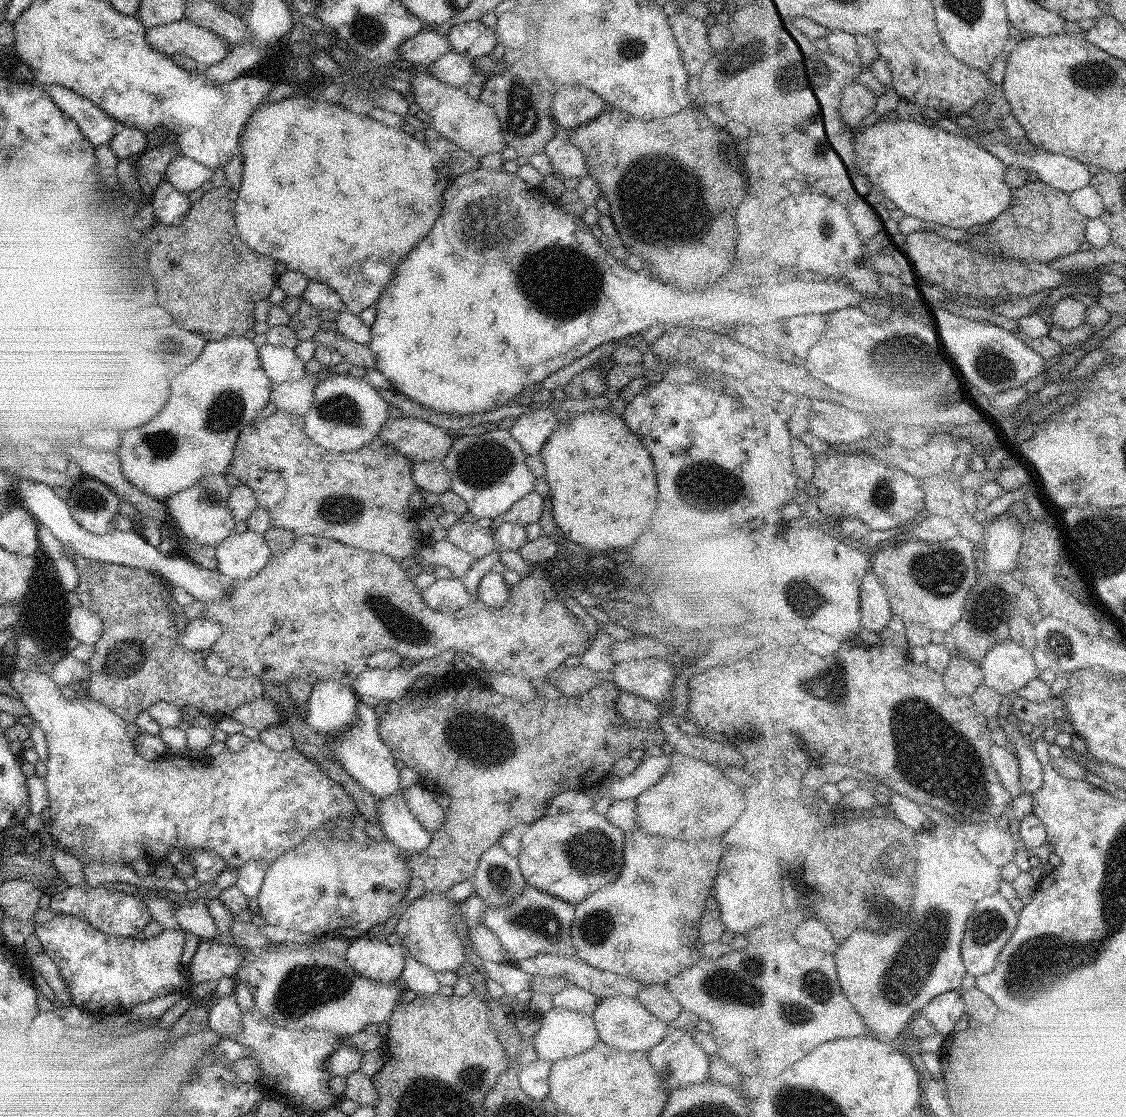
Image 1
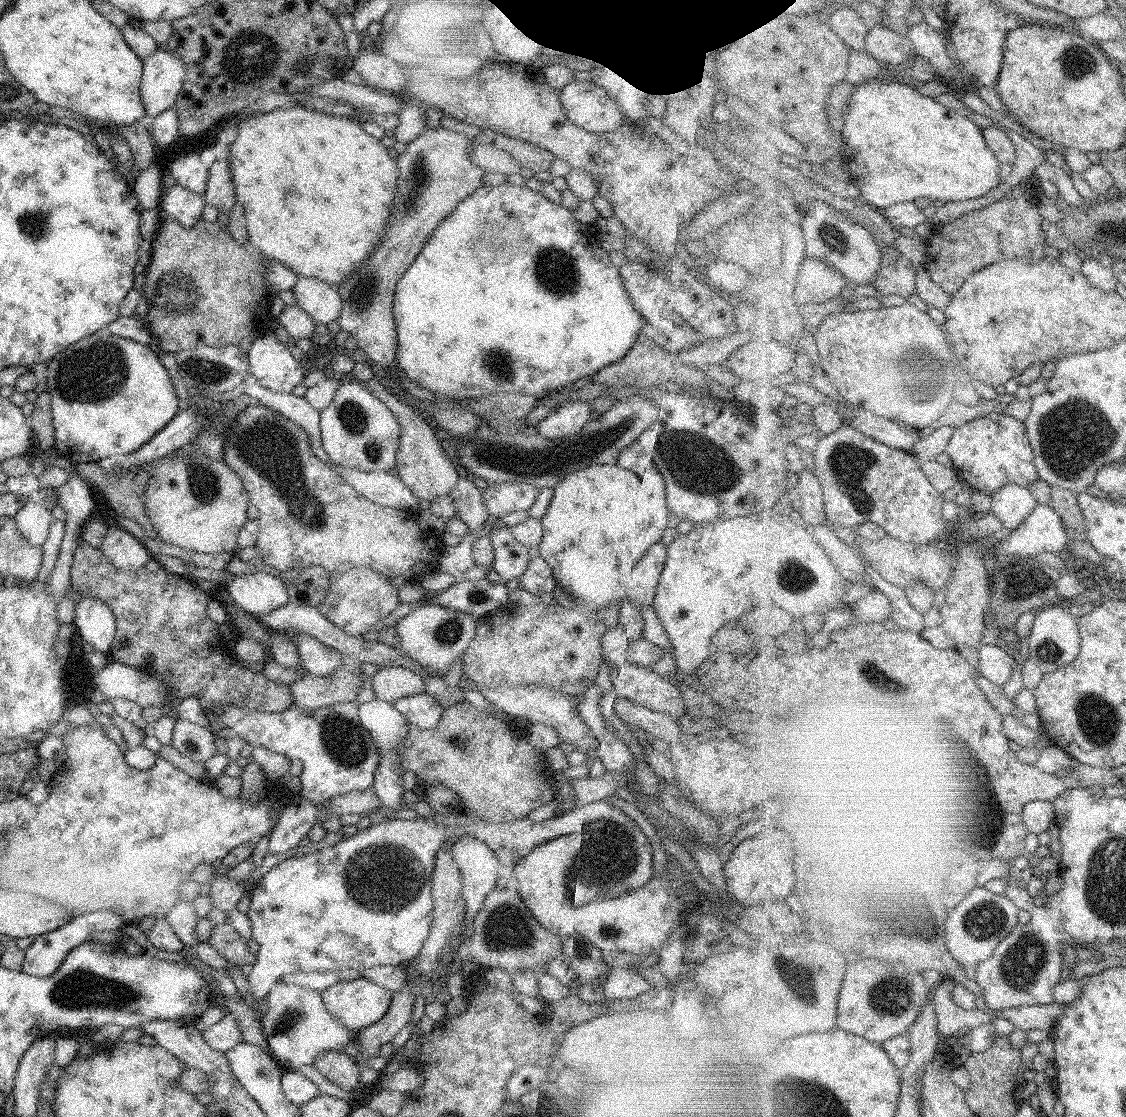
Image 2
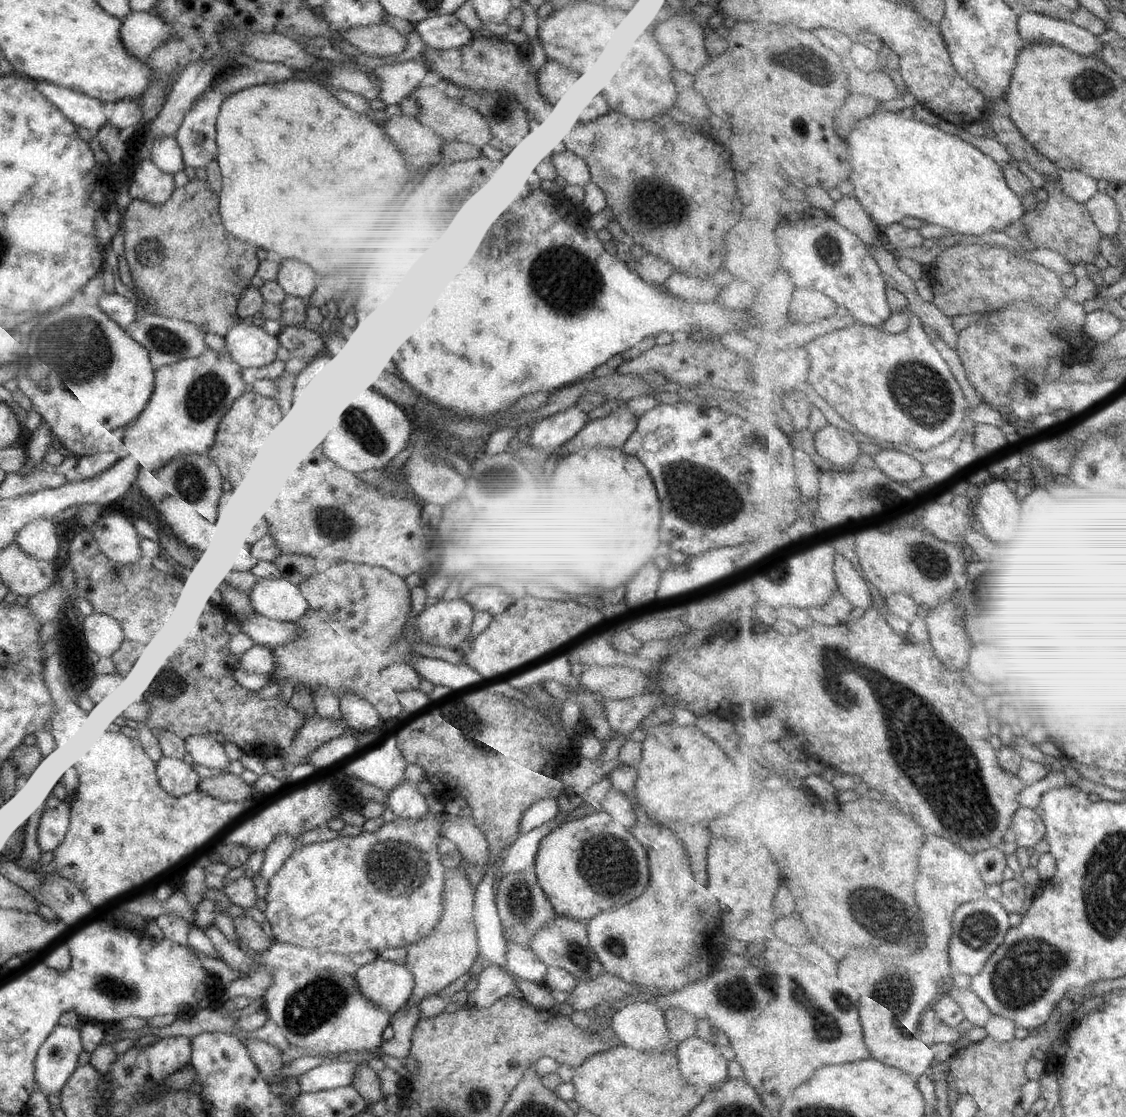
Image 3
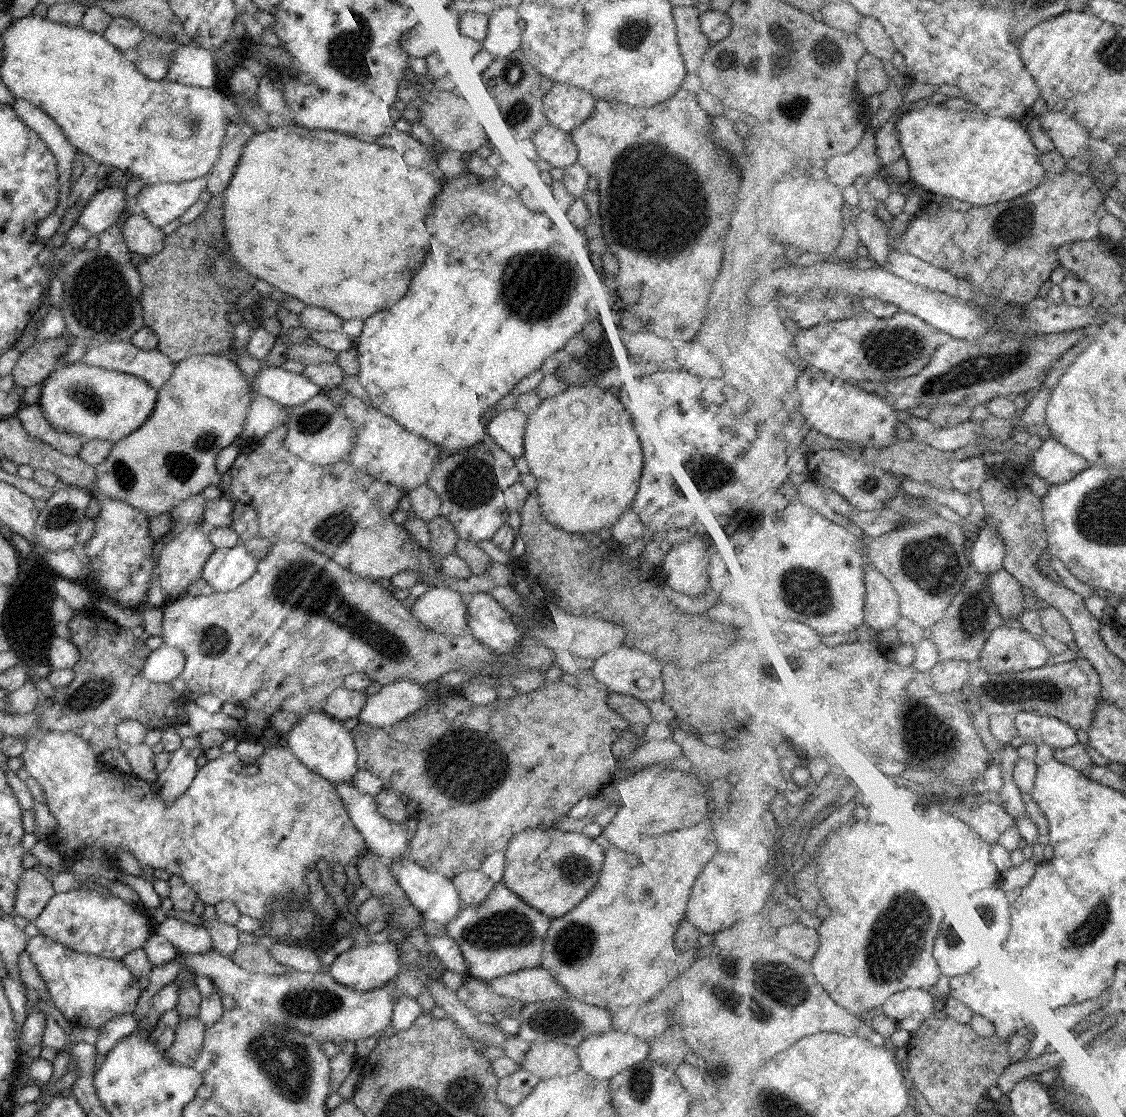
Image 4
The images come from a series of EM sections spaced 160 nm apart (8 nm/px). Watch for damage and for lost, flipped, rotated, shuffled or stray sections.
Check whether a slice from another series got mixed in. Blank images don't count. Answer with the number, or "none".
none

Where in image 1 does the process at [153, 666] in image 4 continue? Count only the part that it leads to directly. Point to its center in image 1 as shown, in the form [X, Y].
[199, 634]

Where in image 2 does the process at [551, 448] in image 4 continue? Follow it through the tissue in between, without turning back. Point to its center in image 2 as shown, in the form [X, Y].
[602, 532]

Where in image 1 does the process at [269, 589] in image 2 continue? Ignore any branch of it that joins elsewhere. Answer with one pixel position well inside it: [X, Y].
[241, 556]

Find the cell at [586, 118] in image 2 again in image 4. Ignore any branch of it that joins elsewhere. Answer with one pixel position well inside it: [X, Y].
[564, 107]

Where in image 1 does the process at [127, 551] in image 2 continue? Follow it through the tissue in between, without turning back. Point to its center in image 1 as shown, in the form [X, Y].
[93, 504]

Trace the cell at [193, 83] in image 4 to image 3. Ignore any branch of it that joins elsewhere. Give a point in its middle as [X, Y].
[141, 32]

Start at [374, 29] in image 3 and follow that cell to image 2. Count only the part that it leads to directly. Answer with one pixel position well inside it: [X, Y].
[378, 71]

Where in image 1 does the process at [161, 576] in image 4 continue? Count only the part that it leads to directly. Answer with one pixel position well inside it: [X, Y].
[202, 513]

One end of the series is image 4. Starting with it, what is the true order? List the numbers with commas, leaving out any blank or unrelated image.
4, 1, 3, 2

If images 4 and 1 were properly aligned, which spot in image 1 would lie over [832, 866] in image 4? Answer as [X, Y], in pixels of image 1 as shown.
[851, 867]

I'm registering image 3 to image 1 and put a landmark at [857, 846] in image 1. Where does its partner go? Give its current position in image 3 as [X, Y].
[843, 838]

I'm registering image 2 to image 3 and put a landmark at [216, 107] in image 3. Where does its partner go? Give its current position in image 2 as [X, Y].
[235, 136]

